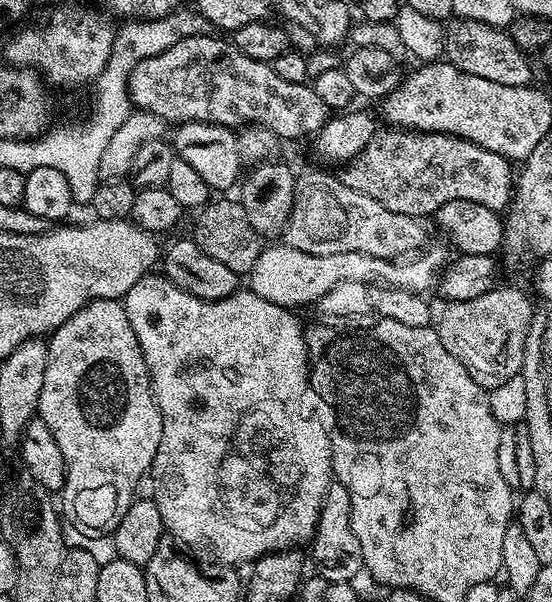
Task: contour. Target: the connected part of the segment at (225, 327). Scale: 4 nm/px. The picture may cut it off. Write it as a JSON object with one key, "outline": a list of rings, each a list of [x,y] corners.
{"outline":[[[152,277],[140,278],[138,284],[134,284],[134,288],[124,294],[122,301],[140,351],[150,368],[150,381],[162,416],[162,440],[152,461],[150,494],[158,504],[158,512],[162,512],[165,531],[171,537],[173,534],[177,543],[185,542],[192,550],[209,550],[218,561],[228,566],[236,566],[239,562],[255,563],[263,554],[273,554],[275,550],[303,547],[303,542],[305,545],[316,533],[316,521],[320,518],[328,485],[334,480],[330,434],[316,426],[304,426],[304,406],[300,401],[310,387],[308,345],[304,343],[305,327],[300,327],[291,309],[270,304],[270,300],[262,300],[262,296],[251,292],[237,292],[217,302],[207,302],[198,296],[190,296],[190,292],[182,292],[182,288],[174,285],[169,278]]]}

